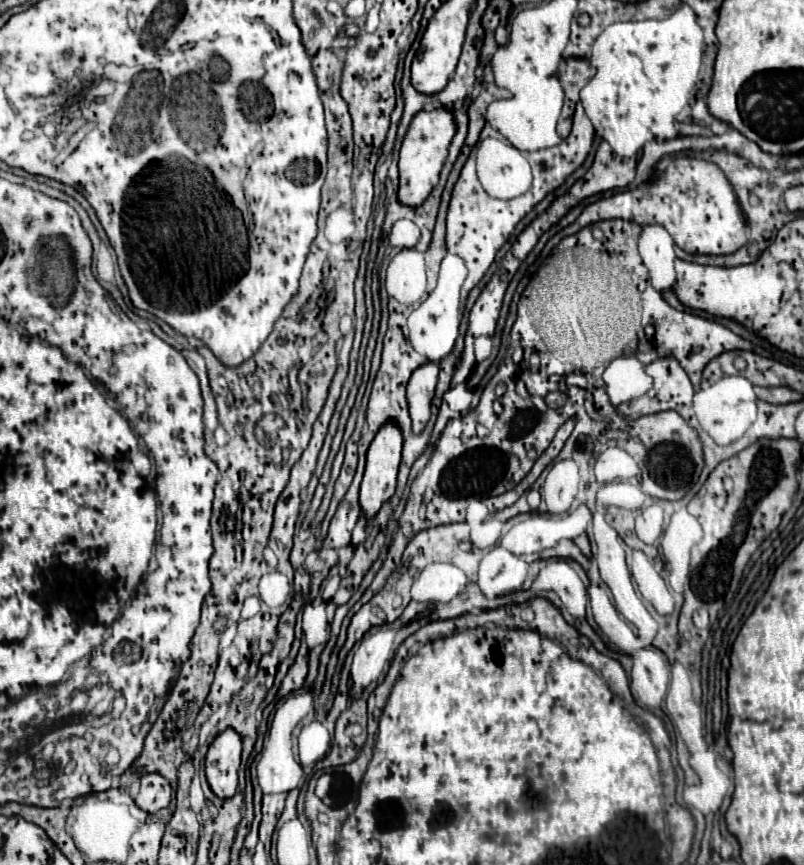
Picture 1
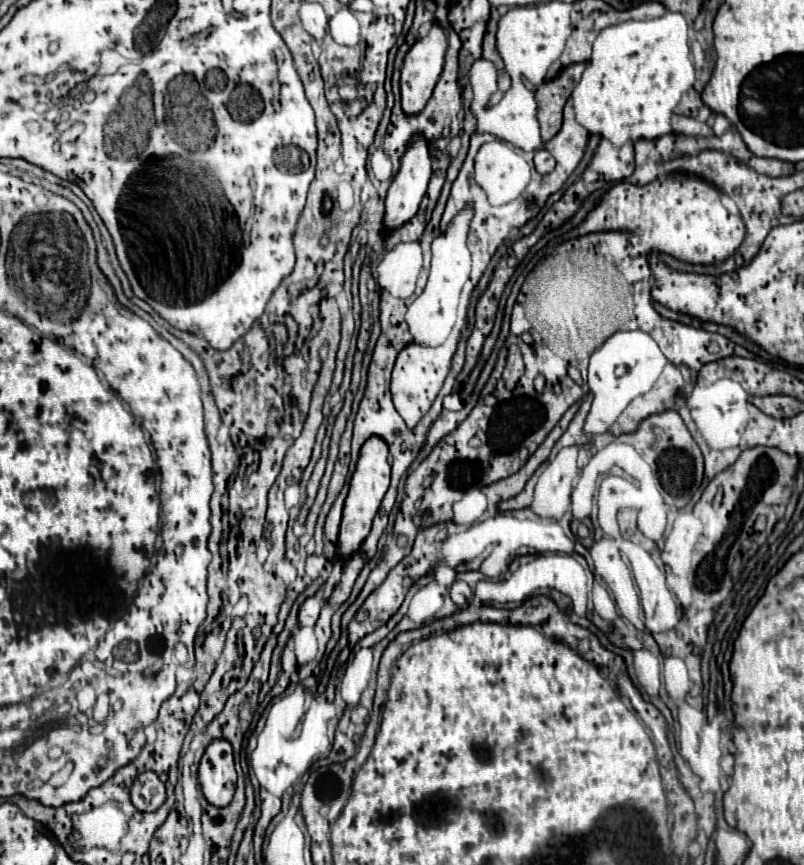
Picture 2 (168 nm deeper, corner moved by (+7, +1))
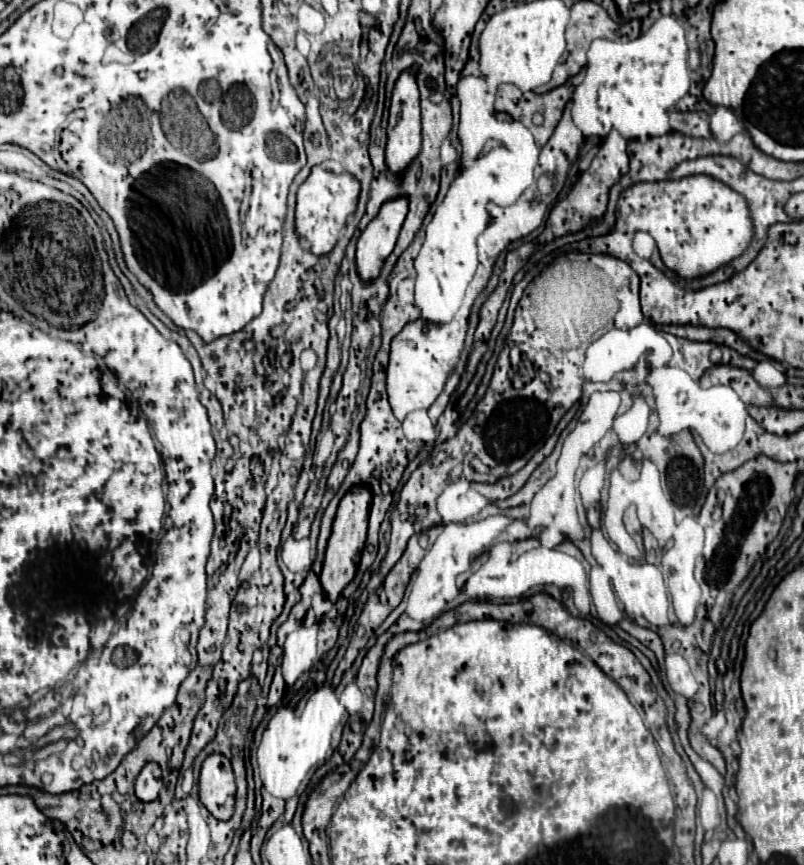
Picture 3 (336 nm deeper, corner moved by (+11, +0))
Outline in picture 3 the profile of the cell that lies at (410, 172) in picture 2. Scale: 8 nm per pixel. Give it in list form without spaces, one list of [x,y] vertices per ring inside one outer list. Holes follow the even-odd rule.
[[[395,198],[385,202],[379,214],[369,222],[357,240],[357,272],[359,278],[369,284],[375,280],[391,254],[403,220],[407,216],[407,198]]]

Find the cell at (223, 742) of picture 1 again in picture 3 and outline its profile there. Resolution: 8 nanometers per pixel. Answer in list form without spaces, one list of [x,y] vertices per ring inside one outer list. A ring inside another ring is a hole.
[[[211,754],[203,762],[199,776],[201,804],[217,818],[229,820],[235,810],[235,776],[231,762],[221,754]]]

